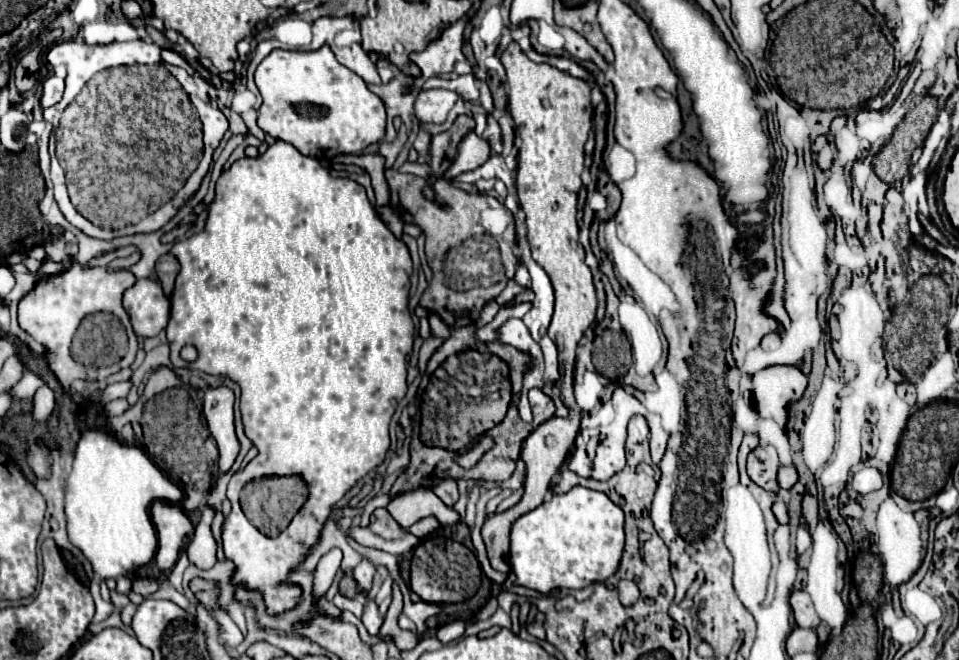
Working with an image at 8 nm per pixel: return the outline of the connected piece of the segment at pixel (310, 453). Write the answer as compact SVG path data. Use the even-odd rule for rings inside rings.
M275 141L261 157L257 159L243 157L235 161L231 169L221 173L215 187L215 199L209 205L205 229L201 233L191 235L185 241L175 243L170 253L173 257L177 257L181 265L175 281L175 289L171 295L171 319L167 325L171 361L175 367L193 369L195 365L195 369L199 371L221 373L223 377L229 377L231 381L235 381L241 387L241 415L243 415L245 433L259 449L259 455L245 469L235 473L227 487L227 499L233 503L233 509L223 523L223 549L227 559L237 565L233 581L237 585L247 585L249 589L261 591L269 613L281 613L285 609L291 609L301 595L299 587L291 587L285 583L289 571L297 569L305 559L307 551L319 541L321 529L329 519L335 503L363 475L375 469L385 459L385 453L389 449L389 421L395 413L399 399L403 399L407 393L407 355L413 349L413 331L415 331L409 315L409 287L411 287L409 277L413 271L409 249L379 219L377 211L367 199L365 189L359 183L351 179L335 179L317 159L301 155L293 145L285 141ZM185 345L193 345L197 349L197 359L193 363L187 363L179 357L179 351ZM289 475L301 475L305 479L305 485L309 487L305 507L301 507L301 511L291 519L289 527L279 537L267 537L261 531L257 531L257 527L253 527L253 523L249 523L249 519L245 517L239 503L239 493L247 481L253 481L257 477L289 477Z

